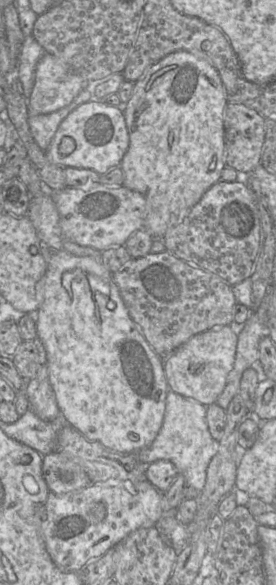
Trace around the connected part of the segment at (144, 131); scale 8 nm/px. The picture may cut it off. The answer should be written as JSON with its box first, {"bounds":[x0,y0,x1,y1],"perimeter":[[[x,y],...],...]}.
{"bounds":[121,51,227,239],"perimeter":[[[177,51],[165,56],[150,66],[142,77],[134,83],[131,99],[124,105],[124,116],[130,143],[121,162],[121,169],[124,173],[123,186],[144,196],[146,207],[143,229],[148,231],[154,238],[161,239],[168,227],[180,222],[190,209],[199,202],[204,193],[221,179],[221,172],[226,166],[224,160],[224,111],[227,104],[226,91],[218,71],[206,60],[198,58],[187,51]]]}

